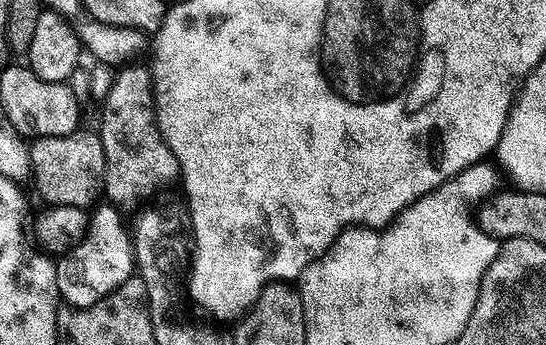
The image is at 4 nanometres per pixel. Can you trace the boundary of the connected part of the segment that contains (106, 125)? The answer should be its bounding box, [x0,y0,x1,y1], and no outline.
[100,65,179,207]

